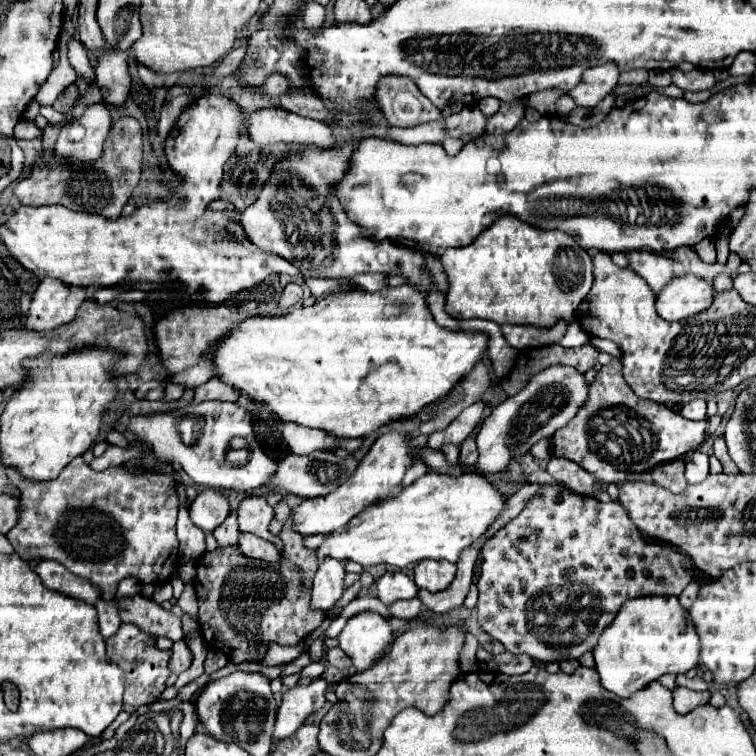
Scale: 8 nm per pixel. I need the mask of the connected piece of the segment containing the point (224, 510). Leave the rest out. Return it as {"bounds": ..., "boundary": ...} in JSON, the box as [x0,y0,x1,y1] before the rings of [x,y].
{"bounds":[190,488,230,532],"boundary":[[[204,488],[190,506],[192,522],[204,532],[214,532],[214,528],[218,528],[230,512],[228,498],[214,488]]]}

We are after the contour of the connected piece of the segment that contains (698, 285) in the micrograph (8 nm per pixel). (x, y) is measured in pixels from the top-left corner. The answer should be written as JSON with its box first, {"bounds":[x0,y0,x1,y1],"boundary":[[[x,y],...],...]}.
{"bounds":[656,274,712,322],"boundary":[[[694,274],[672,278],[656,294],[656,312],[670,322],[690,318],[712,304],[712,292],[712,286]]]}

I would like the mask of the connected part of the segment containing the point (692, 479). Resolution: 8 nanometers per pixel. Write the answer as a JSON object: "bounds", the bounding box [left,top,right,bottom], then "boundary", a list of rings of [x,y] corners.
{"bounds":[686,452,708,484],"boundary":[[[692,452],[686,460],[686,480],[688,484],[698,484],[708,476],[708,456],[704,452]]]}

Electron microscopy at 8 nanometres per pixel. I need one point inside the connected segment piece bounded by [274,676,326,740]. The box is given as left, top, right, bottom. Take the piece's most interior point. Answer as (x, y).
(298, 703)

